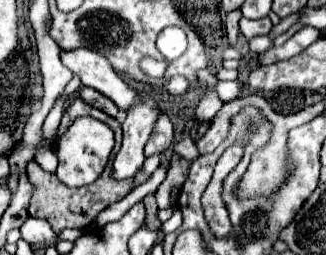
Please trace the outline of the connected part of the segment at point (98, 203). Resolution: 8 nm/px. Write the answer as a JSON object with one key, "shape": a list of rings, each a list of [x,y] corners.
{"shape":[[[110,157],[110,163],[106,165],[104,173],[94,183],[78,187],[78,189],[70,189],[58,181],[55,173],[44,173],[36,163],[30,163],[28,165],[28,179],[30,179],[30,183],[34,183],[34,195],[30,199],[28,213],[32,217],[46,219],[50,223],[50,227],[54,229],[54,233],[60,233],[68,227],[78,227],[78,229],[88,227],[102,209],[124,199],[134,187],[134,179],[116,181],[116,179],[110,179],[110,171],[112,171],[112,157]]]}

